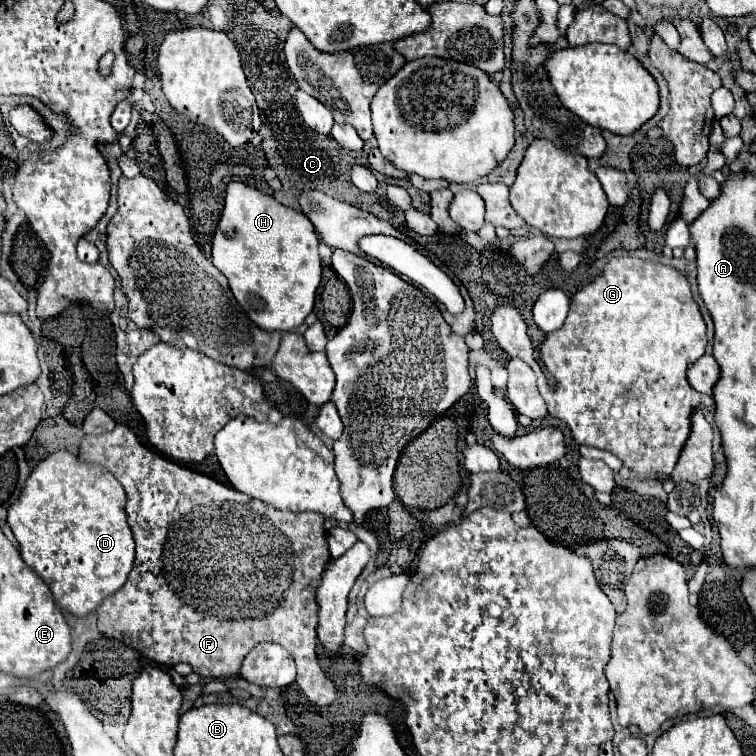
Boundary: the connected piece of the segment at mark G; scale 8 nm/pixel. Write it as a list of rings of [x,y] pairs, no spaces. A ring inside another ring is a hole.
[[[614,257],[604,267],[600,277],[596,277],[590,285],[586,285],[584,289],[580,289],[572,297],[570,313],[568,313],[568,319],[566,319],[564,327],[550,333],[550,335],[546,335],[546,341],[540,349],[542,363],[546,365],[546,371],[556,379],[556,385],[554,385],[552,391],[542,391],[542,397],[548,405],[548,415],[552,415],[552,417],[560,419],[562,423],[566,423],[566,427],[570,429],[570,435],[576,443],[606,449],[606,451],[618,455],[624,461],[624,465],[628,469],[636,471],[636,473],[642,473],[642,475],[650,475],[650,473],[670,475],[676,461],[678,461],[678,455],[680,455],[680,451],[682,451],[682,447],[688,439],[692,411],[696,407],[714,407],[714,399],[710,395],[702,395],[702,393],[690,389],[690,385],[686,381],[688,365],[698,361],[704,355],[704,349],[706,349],[706,323],[702,319],[698,303],[692,297],[686,273],[682,273],[674,267],[668,267],[668,265],[658,265],[654,261],[644,261],[644,259],[636,259],[636,257]]]

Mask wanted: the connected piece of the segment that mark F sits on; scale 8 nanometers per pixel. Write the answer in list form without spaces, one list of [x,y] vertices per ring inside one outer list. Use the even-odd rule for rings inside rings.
[[[116,425],[114,431],[106,433],[106,435],[84,435],[82,443],[80,443],[80,453],[78,453],[80,461],[90,461],[90,463],[102,463],[122,485],[124,491],[128,495],[128,503],[126,503],[126,513],[128,513],[128,523],[132,527],[134,533],[134,541],[136,541],[136,561],[134,561],[134,569],[128,575],[128,581],[124,583],[124,587],[120,591],[116,591],[114,595],[110,595],[110,599],[102,601],[102,607],[98,607],[96,615],[98,615],[98,629],[102,635],[112,637],[116,641],[134,645],[134,649],[138,649],[140,653],[144,653],[148,659],[160,663],[160,665],[168,665],[174,667],[176,663],[190,663],[192,669],[202,675],[202,677],[230,677],[230,675],[238,675],[240,673],[240,665],[246,657],[246,653],[252,649],[252,645],[262,643],[262,641],[276,641],[280,645],[284,645],[294,661],[296,661],[297,676],[296,684],[300,685],[300,689],[306,693],[306,697],[310,699],[310,703],[314,705],[330,705],[336,699],[336,687],[334,683],[326,677],[326,673],[322,671],[320,663],[318,663],[318,655],[316,655],[316,623],[318,623],[318,605],[316,605],[316,589],[320,585],[322,579],[322,571],[326,567],[326,563],[330,561],[328,555],[328,545],[326,545],[326,531],[322,527],[324,517],[312,511],[302,511],[302,513],[292,513],[292,511],[278,511],[274,509],[274,505],[268,505],[260,499],[248,497],[232,487],[226,487],[222,483],[218,483],[216,479],[210,479],[202,473],[190,471],[182,465],[176,465],[174,461],[162,457],[160,453],[144,447],[138,437],[124,425]]]

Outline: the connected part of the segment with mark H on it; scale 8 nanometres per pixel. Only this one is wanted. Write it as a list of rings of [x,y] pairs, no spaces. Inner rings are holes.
[[[232,181],[226,189],[224,211],[212,239],[212,263],[228,279],[236,301],[246,315],[264,331],[294,331],[314,309],[316,289],[322,279],[322,261],[318,255],[318,235],[302,211],[284,207],[274,197]]]

